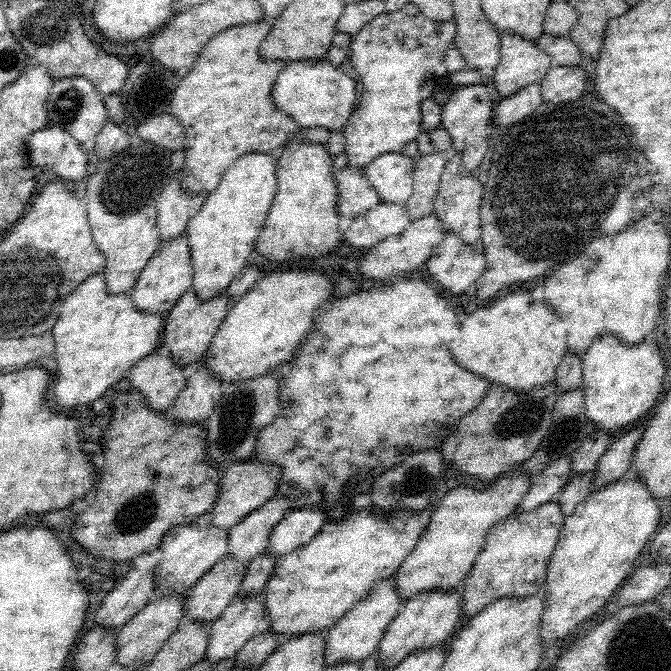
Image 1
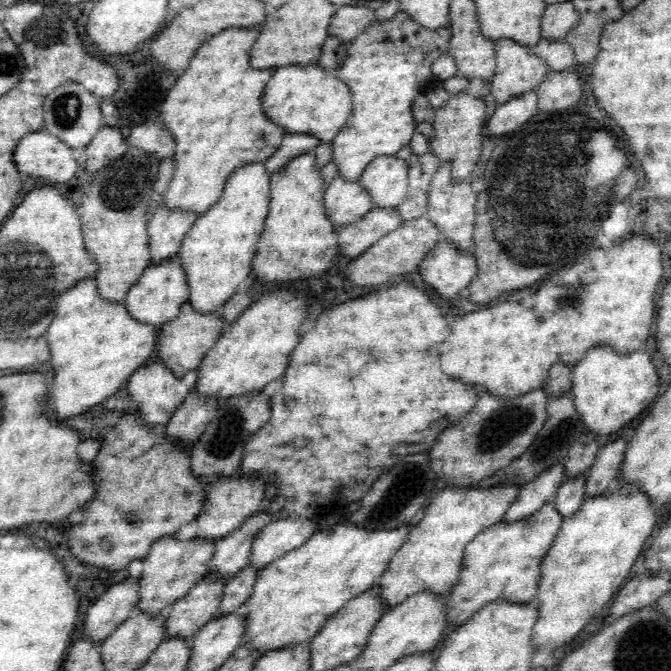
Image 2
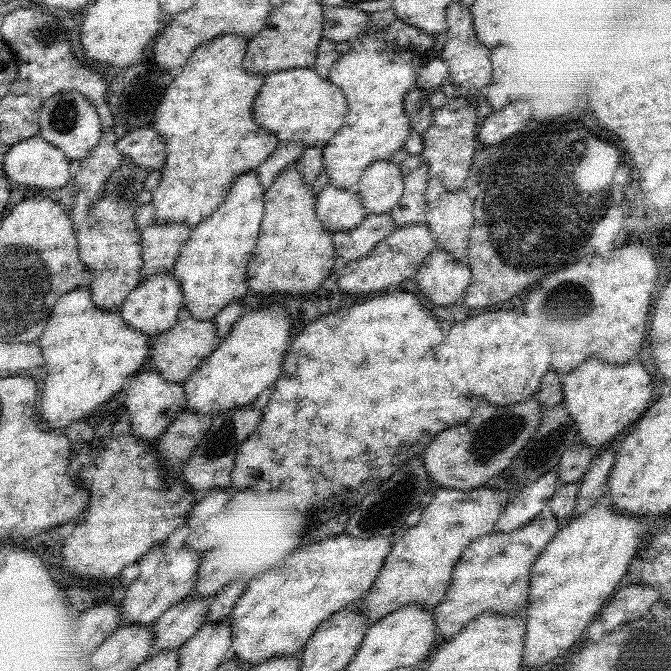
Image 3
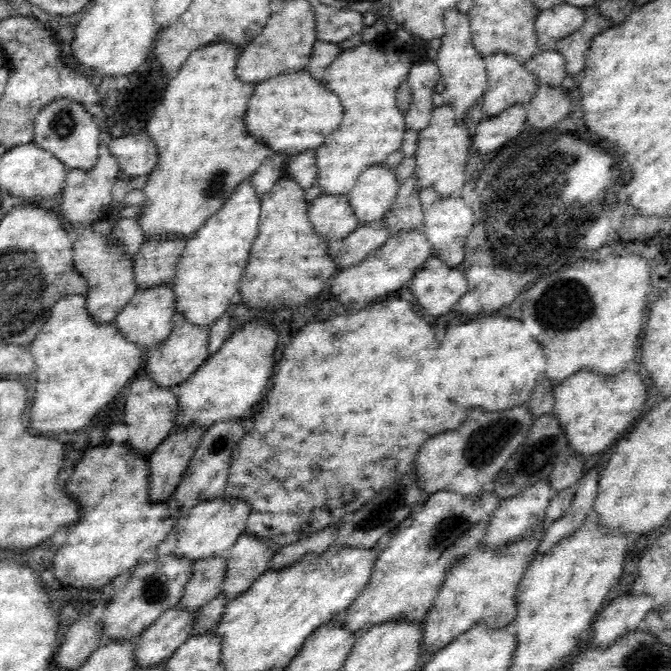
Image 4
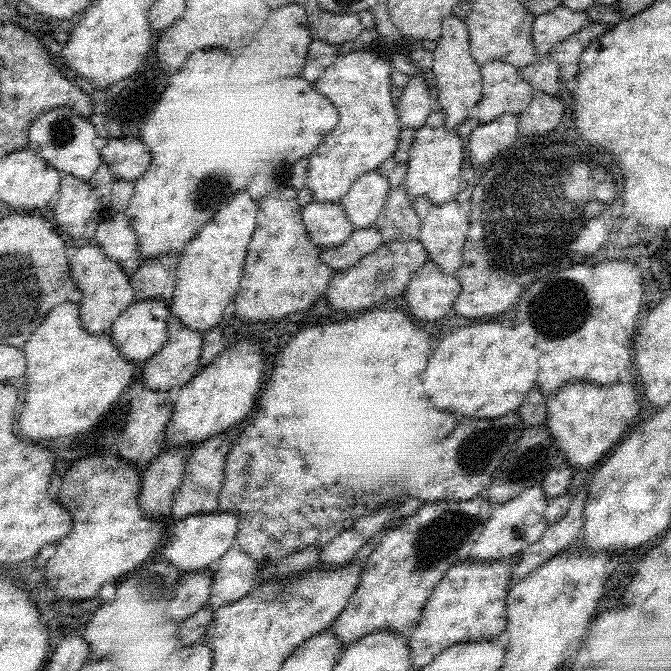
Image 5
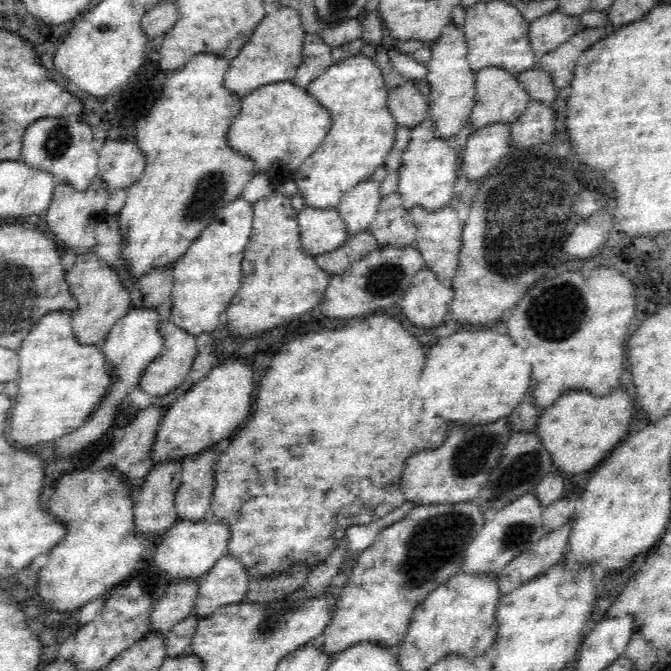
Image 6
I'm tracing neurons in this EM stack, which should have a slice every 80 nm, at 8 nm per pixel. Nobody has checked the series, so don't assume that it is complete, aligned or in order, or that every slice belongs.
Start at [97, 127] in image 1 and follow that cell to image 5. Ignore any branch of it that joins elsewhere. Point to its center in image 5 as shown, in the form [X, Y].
[64, 139]

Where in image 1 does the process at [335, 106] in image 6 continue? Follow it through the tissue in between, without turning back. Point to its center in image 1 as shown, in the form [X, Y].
[400, 55]

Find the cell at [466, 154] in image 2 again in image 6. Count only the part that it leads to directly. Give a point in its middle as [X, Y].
[428, 171]

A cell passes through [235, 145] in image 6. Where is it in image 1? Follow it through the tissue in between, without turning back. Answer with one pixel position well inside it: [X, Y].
[316, 93]

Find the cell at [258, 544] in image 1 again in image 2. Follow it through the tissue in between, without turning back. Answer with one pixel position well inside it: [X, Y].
[232, 554]

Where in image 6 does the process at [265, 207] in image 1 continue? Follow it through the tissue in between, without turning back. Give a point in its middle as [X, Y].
[207, 278]

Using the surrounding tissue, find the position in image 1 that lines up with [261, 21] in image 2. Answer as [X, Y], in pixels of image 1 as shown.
[264, 23]

